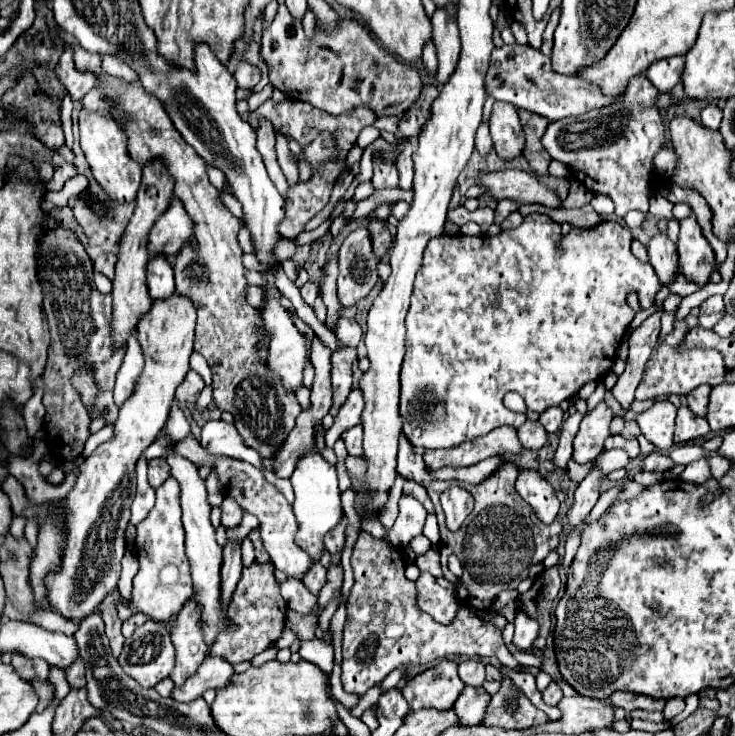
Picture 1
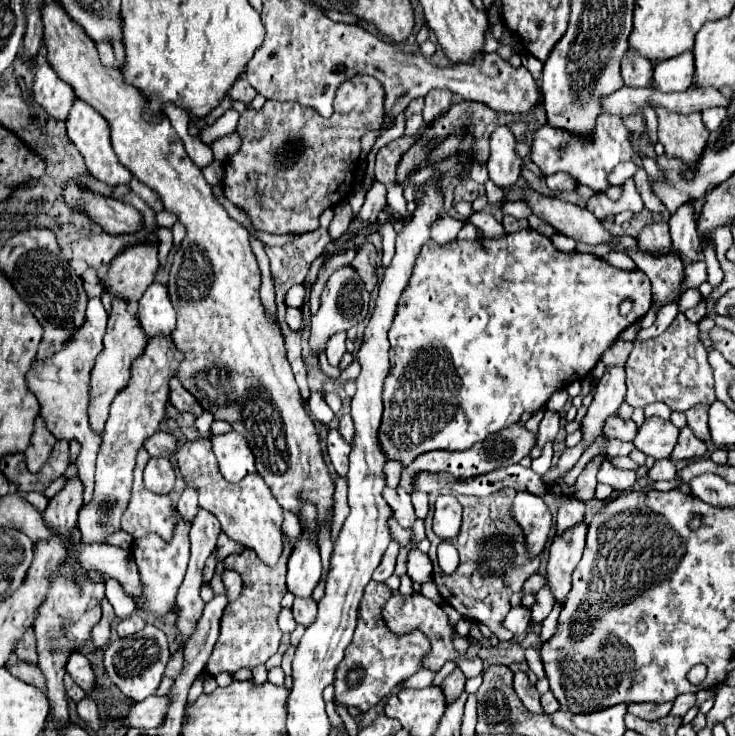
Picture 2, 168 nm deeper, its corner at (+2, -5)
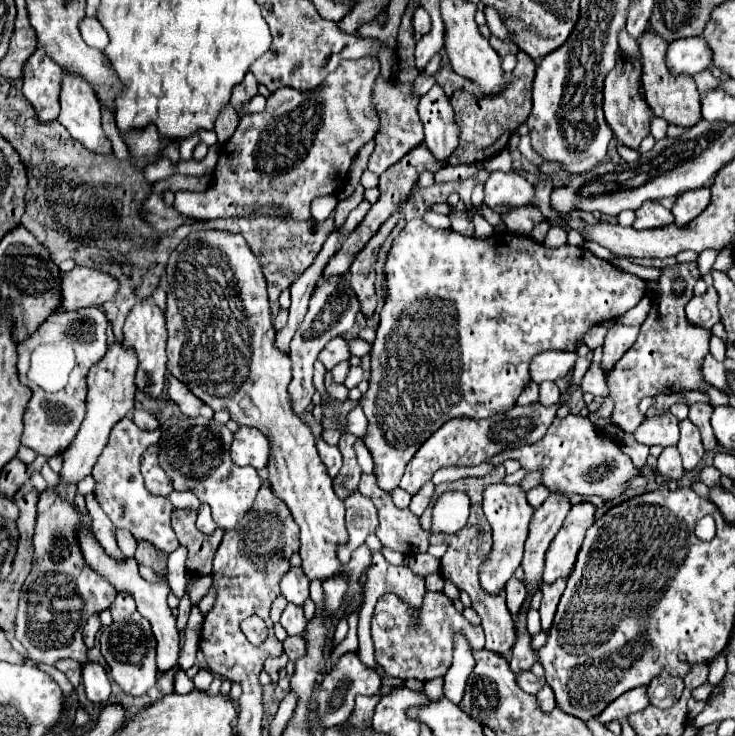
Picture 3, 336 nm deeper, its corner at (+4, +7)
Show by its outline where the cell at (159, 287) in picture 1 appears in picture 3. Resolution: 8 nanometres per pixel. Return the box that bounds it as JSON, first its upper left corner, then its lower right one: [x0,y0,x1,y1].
[123,298,167,396]

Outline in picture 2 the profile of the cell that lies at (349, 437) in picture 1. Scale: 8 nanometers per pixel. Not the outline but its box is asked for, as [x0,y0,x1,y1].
[327,430,351,476]

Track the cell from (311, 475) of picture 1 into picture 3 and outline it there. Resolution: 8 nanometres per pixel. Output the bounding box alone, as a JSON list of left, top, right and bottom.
[281,568,309,606]

